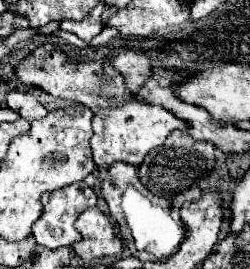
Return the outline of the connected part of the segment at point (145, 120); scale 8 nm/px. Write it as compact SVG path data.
M129 100L119 108L101 108L93 116L93 136L91 136L91 150L93 162L97 166L109 168L115 160L129 162L139 166L149 150L161 146L171 130L189 130L189 124L177 118L171 110L155 104L147 104L143 100Z

